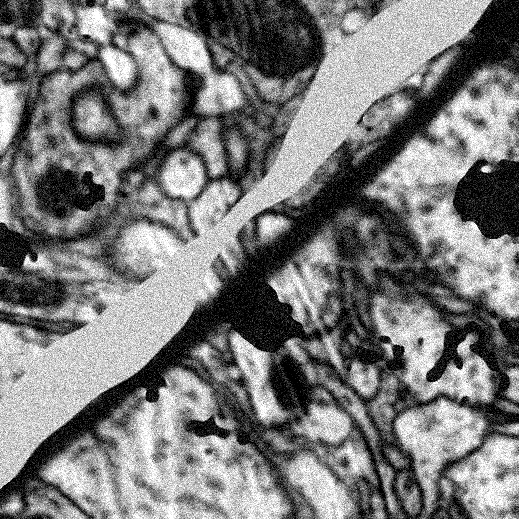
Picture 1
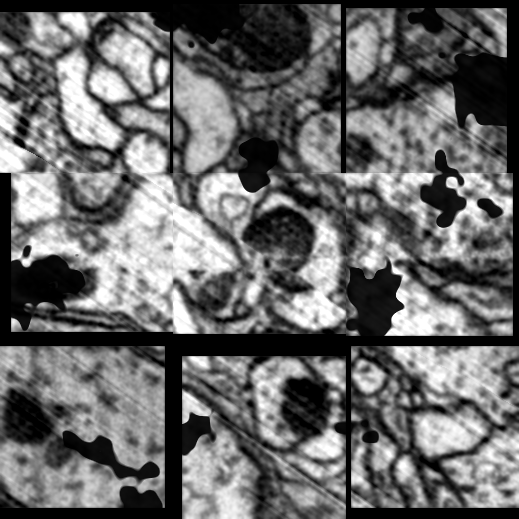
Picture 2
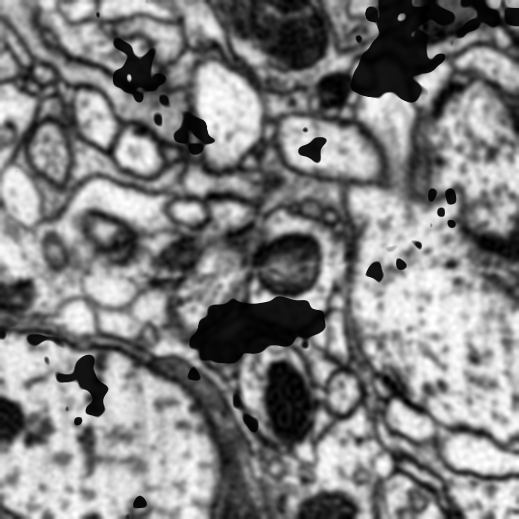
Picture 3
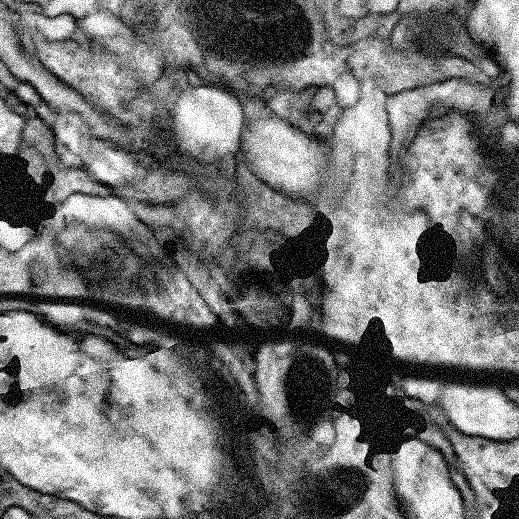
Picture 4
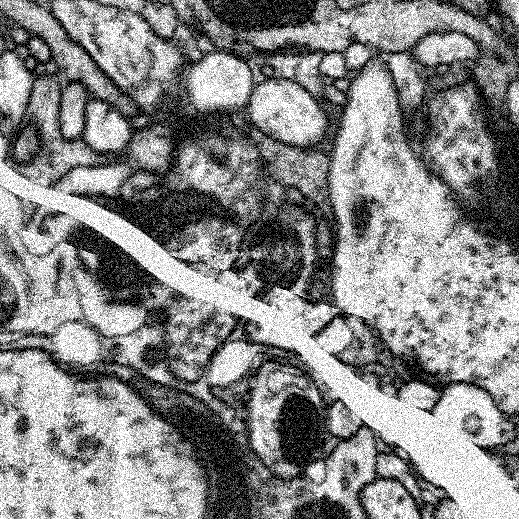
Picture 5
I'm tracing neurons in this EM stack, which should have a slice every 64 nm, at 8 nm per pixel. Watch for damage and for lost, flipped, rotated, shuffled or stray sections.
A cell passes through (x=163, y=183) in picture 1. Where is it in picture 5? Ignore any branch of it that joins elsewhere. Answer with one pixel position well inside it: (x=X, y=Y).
(x=106, y=130)

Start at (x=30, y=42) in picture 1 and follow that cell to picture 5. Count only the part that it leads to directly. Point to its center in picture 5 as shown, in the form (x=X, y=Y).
(x=38, y=47)

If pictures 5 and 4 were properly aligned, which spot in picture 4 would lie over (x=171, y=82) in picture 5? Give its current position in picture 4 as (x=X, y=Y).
(x=163, y=117)

